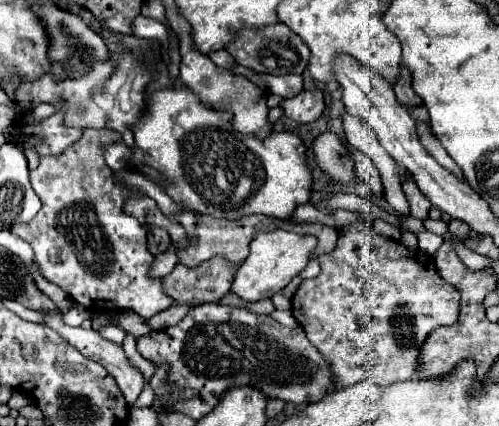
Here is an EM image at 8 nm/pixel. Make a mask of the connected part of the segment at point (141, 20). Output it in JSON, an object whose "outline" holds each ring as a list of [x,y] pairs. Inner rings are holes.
{"outline":[[[137,16],[133,20],[133,34],[137,38],[157,38],[163,44],[169,40],[165,26],[161,22],[157,22],[153,18],[145,18],[145,16]]]}

